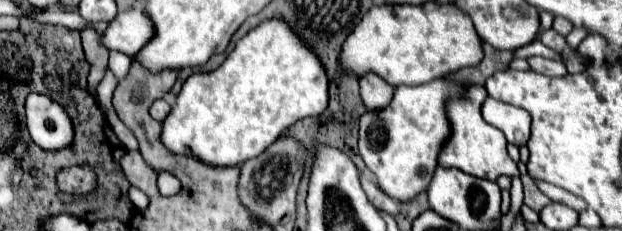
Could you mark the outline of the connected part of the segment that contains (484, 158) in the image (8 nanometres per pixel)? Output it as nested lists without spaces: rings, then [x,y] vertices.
[[[469,84],[465,86],[461,98],[447,100],[445,110],[447,110],[451,134],[439,152],[439,164],[455,166],[471,176],[487,178],[487,180],[497,180],[501,174],[519,176],[517,164],[507,154],[507,140],[503,138],[503,132],[487,124],[481,116],[481,104],[485,102],[485,98],[487,98],[487,90],[483,90],[481,84]]]

